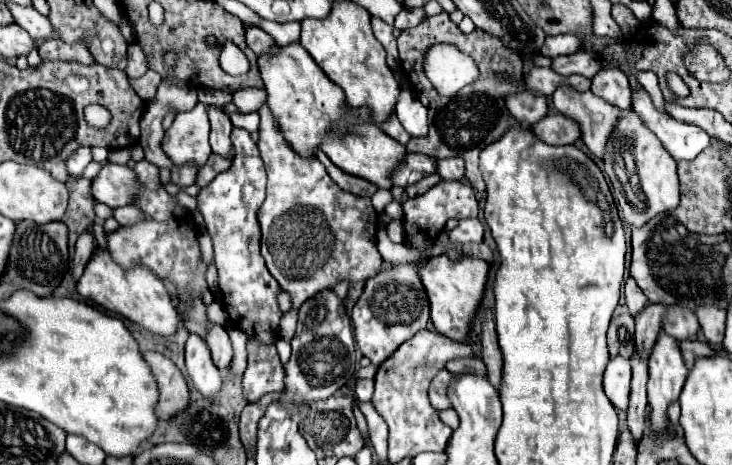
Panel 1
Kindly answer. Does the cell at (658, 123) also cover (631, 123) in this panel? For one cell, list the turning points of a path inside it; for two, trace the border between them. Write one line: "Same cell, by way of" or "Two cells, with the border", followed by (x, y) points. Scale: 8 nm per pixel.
Two cells, with the border (631, 111), (637, 112), (642, 117), (646, 126), (656, 134), (662, 146), (666, 148), (677, 163)

